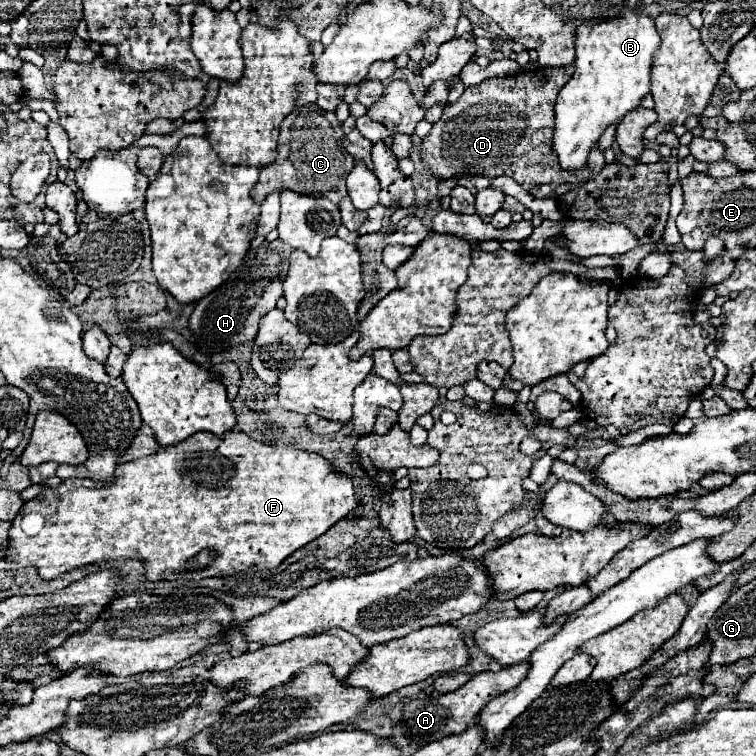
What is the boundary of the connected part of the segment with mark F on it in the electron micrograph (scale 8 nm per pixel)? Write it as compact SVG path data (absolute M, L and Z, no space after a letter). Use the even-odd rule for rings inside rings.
M236 430L226 432L224 438L218 438L210 432L196 432L190 438L186 438L184 442L164 446L164 452L158 450L156 454L150 454L148 458L118 464L116 478L112 484L98 484L92 480L70 478L70 480L62 480L62 484L56 488L44 488L42 494L28 500L22 506L22 510L18 512L18 516L14 518L14 522L10 526L10 546L6 550L6 558L14 560L22 566L36 566L38 574L44 580L58 578L64 572L70 572L78 566L98 562L102 558L108 558L110 554L112 554L112 558L132 558L132 560L142 562L144 574L152 582L178 580L178 578L182 578L182 568L186 568L184 574L188 574L188 578L194 578L194 580L214 578L214 576L216 578L232 576L232 574L240 574L240 572L248 572L248 570L256 572L256 570L278 568L284 562L284 558L288 558L292 552L306 546L308 542L316 540L320 534L324 534L330 526L334 526L340 518L344 518L356 506L358 506L358 500L354 496L352 480L346 474L336 472L332 468L332 464L326 458L322 458L320 454L312 454L312 452L304 452L304 450L296 450L296 448L272 448L272 446L266 446L266 444L250 438L248 434L236 432Z

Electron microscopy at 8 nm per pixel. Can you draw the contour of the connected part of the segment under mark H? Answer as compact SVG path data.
M264 242L262 246L258 248L250 248L244 256L244 262L236 268L234 276L230 276L218 290L214 290L212 294L208 294L204 300L200 300L196 306L194 306L194 312L188 320L188 328L190 328L190 334L194 338L192 342L192 348L200 354L214 354L214 352L224 352L224 350L230 350L234 346L240 346L248 340L254 340L256 338L256 332L258 332L258 322L260 318L270 312L278 298L282 296L282 282L288 274L288 256L292 250L286 250L282 252L280 246L284 246L282 242Z

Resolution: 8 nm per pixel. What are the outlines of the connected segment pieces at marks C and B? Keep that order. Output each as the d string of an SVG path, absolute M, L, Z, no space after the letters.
M310 104L304 108L296 108L290 112L280 124L280 142L276 162L260 170L260 180L252 188L252 198L260 204L272 190L288 188L298 194L330 198L338 204L346 192L346 178L350 168L354 168L354 160L346 150L342 150L342 124L334 116L334 112L322 110L318 104Z
M640 6L622 10L622 14L594 26L578 26L576 72L556 100L552 148L564 170L580 170L586 166L588 152L602 132L612 122L640 106L650 90L650 62L658 46L660 34L654 18Z

